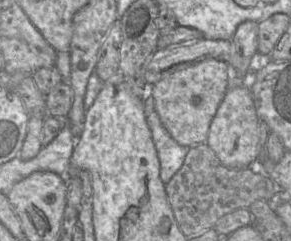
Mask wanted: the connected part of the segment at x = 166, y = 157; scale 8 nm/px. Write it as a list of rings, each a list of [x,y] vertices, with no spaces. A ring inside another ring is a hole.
[[[150,92],[144,98],[144,112],[160,162],[160,178],[165,185],[182,167],[189,148],[178,144],[162,125]]]

